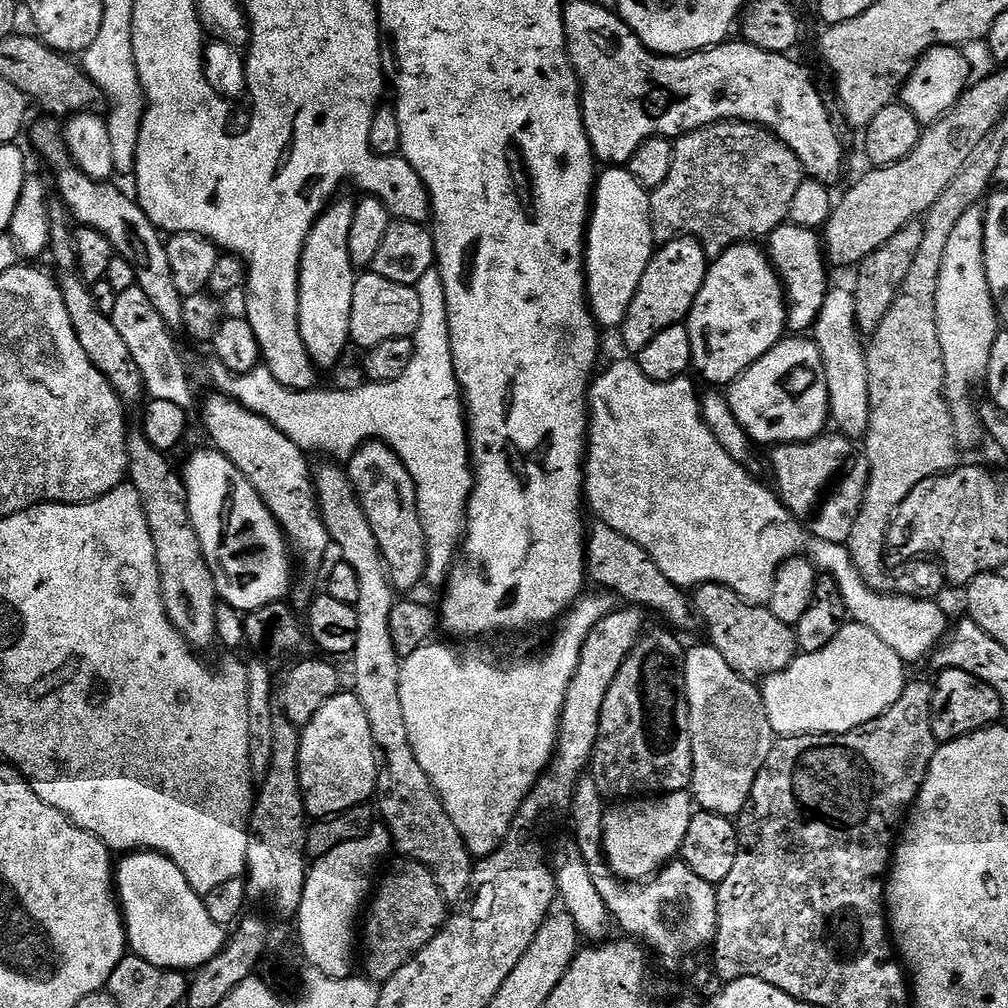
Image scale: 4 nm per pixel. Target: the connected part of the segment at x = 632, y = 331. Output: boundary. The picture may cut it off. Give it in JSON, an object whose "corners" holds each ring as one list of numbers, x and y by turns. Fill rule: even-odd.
{"corners":[[678,236,674,240,661,243,653,251,650,266,646,266,646,274,642,274,642,282,638,282,634,302,630,302,630,310,622,325,624,344,632,351,629,353,639,354,646,346,650,346,654,338,658,338,658,334,662,334,662,330,687,321,694,306,694,298,698,298,698,290,702,290,702,282,706,282,709,263,710,258,704,253,704,247,691,236]]}

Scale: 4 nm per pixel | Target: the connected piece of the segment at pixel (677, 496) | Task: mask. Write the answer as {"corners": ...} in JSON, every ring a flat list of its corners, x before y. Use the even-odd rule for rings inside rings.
{"corners":[[632,359,616,360,598,376,588,389,584,499,590,505,590,512,592,504,592,512,599,523,638,542,670,582,685,590,702,584,725,584,747,604,764,606,780,567,793,556,805,556,823,575,834,578,849,617,866,626,866,630,874,630,898,658,912,662,925,655,925,659,944,639,950,620,944,617,936,600,915,600,874,591,858,574,844,544,826,542,812,535,792,517,767,483,759,484,745,465,734,462,734,458,718,446,718,438,710,434,702,418,701,393,696,392,687,375,670,382,654,382,642,374,639,363]]}

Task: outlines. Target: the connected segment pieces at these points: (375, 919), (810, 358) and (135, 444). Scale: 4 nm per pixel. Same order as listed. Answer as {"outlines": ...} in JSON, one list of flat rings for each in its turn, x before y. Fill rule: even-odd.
{"outlines":[[[407,858,397,861,392,872,383,873,384,881,382,876,375,885,362,924,363,975,373,982,383,982,398,974,398,970,402,970,402,966,406,966,406,962,410,962,410,958,422,950,422,946,440,933,450,912,442,890,438,890,438,882,434,882,434,874,430,874,426,865]],[[812,338,781,340,766,355,758,358,754,366,750,366,737,380,727,385,726,395,730,402,730,410,734,410,734,418,738,418,746,434,757,445,801,444,807,440,815,440,816,437,825,435,827,428,824,427,829,427,830,424,828,379,824,373,822,354]],[[129,431,127,479,134,490,138,490,138,498,142,498,146,526,150,526,150,538,154,538,164,609,184,641,193,649,201,650,217,643,215,610,218,597,214,574,210,574,202,542,198,542,198,534,192,525,186,486,181,473,177,469,175,472,168,460,171,459,159,452,143,431]]]}

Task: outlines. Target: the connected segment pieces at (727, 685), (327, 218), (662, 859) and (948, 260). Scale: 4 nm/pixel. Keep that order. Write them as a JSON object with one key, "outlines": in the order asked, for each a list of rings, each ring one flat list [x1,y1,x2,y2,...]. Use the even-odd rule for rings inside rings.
{"outlines":[[[703,643,698,645,697,648,689,647,684,657,684,697,688,699,688,721,690,722,690,738,692,739,692,786,690,792,694,797,695,803,703,811,736,818,739,817,740,813,744,811,744,808,751,801,752,787,766,762,766,758,770,754,774,743,774,733,770,726,770,718,766,718,766,706,764,705,761,689,753,681,745,680,743,676,739,676,734,670,730,670,730,665,726,663,726,658,722,658,722,654,718,654,718,650,713,648,711,643]],[[351,199,339,200,329,204,314,222,300,259,300,333,313,364,320,370,334,367,344,347,349,347,350,306,354,302,354,286,358,275,350,258,350,225,356,205]],[[666,792,655,798,613,803,604,813,602,847,608,867,625,882,647,881,679,853,693,815,694,800,688,792]],[[977,206,962,214,958,227,950,234,946,258,942,258,942,274,938,274,936,321,944,355,944,390,952,405,956,443,964,450,982,436,980,413,977,405,972,405,972,387,985,383,990,350,994,350,994,338,1002,331,996,299,992,297,990,282,986,278,984,213,985,209]]]}

